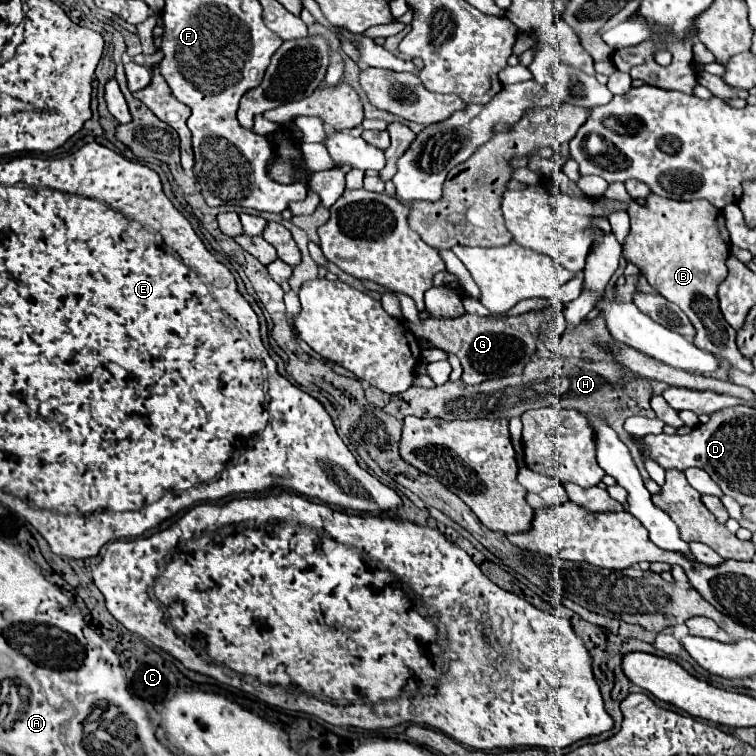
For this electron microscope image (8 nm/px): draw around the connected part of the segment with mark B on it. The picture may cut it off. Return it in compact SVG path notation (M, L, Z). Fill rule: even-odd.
M622 193L618 197L624 197L626 203L630 203L628 215L630 215L632 229L630 229L630 235L624 243L624 257L640 267L640 271L644 273L648 283L660 295L664 295L668 301L676 303L688 315L690 323L696 329L694 345L698 349L728 359L730 365L738 367L740 371L754 371L754 367L750 367L750 359L748 361L742 359L742 355L740 355L740 351L734 343L736 331L730 329L730 325L722 319L722 313L718 311L716 289L718 289L718 283L726 277L726 271L728 271L726 269L726 259L728 259L728 251L730 251L730 235L726 231L722 211L718 211L718 207L714 207L712 203L706 203L706 201L700 201L700 199L698 201L674 201L674 199L660 197L656 193L650 193L646 197L646 207L632 201L626 193Z

